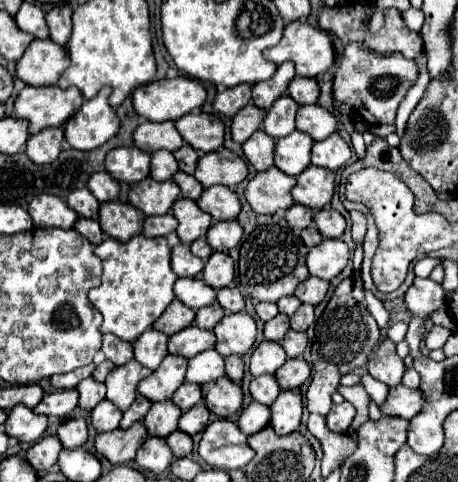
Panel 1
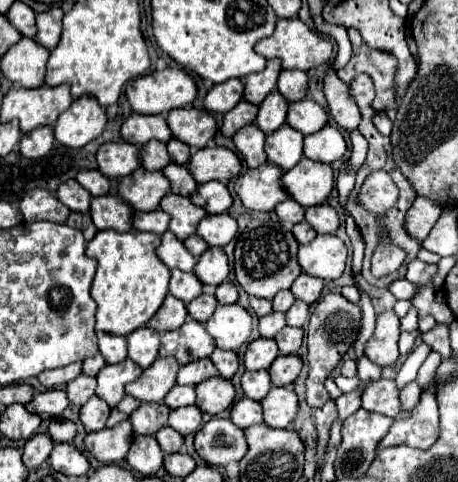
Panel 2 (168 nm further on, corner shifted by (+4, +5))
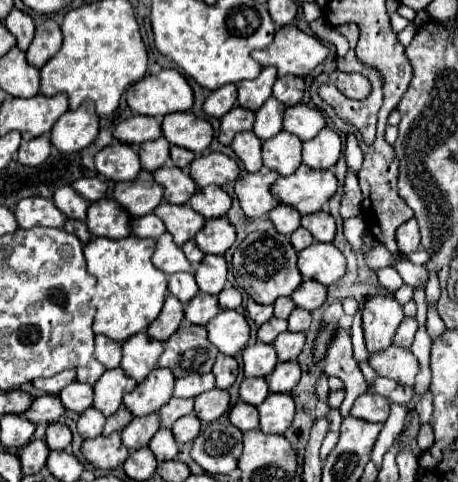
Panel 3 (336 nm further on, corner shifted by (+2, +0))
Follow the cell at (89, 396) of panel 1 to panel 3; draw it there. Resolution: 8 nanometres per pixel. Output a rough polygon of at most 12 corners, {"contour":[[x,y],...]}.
{"contour":[[72,382],[60,392],[68,410],[92,406],[92,386]]}

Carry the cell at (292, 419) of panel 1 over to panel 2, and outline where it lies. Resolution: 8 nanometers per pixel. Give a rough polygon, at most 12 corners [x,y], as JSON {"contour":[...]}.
{"contour":[[272,387],[260,403],[264,423],[290,427],[298,413],[292,387]]}

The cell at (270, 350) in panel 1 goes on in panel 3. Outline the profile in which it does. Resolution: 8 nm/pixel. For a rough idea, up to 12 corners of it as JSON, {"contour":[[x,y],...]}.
{"contour":[[272,344],[244,350],[244,374],[268,376],[278,364]]}

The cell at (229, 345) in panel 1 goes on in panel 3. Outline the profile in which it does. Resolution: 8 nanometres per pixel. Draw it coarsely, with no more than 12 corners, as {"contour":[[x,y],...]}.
{"contour":[[220,310],[208,322],[210,342],[226,356],[244,350],[248,320]]}

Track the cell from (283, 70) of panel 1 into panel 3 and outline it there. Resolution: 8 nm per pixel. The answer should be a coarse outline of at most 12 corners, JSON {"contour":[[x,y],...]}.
{"contour":[[266,66],[238,84],[238,104],[258,110],[272,96],[278,74]]}

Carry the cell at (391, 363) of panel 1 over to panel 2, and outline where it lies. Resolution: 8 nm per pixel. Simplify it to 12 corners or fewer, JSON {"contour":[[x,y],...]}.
{"contour":[[394,309],[376,317],[366,341],[370,361],[388,367],[398,359],[400,319]]}

